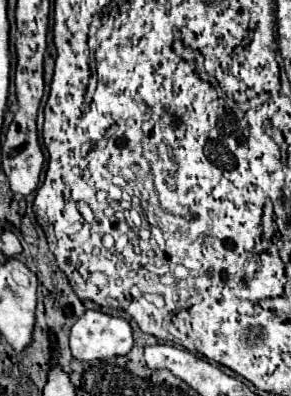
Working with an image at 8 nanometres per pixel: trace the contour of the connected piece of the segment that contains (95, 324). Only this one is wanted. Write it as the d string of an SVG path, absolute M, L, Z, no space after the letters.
M87 311L71 327L69 347L79 361L121 357L133 349L133 333L129 323L121 317Z

